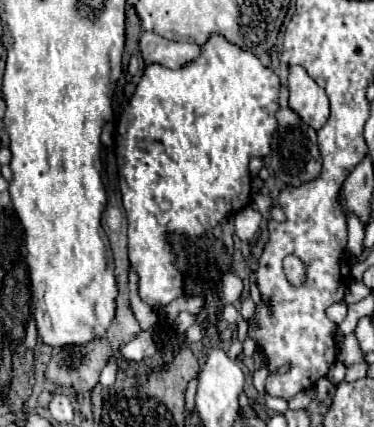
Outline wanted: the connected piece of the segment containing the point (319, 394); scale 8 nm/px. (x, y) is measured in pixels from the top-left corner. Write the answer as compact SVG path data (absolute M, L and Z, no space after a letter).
M322 377L315 383L316 398L319 403L325 403L331 389L331 384L326 377Z

